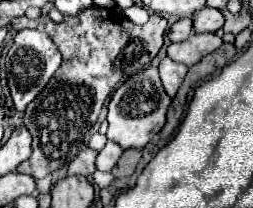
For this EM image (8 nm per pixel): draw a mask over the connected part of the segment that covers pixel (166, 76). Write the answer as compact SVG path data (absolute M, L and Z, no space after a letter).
M165 57L159 63L159 75L161 75L163 87L165 87L165 91L167 91L169 97L177 95L177 89L181 87L185 73L187 73L187 67L183 63L177 63L177 61L169 59L169 57Z

